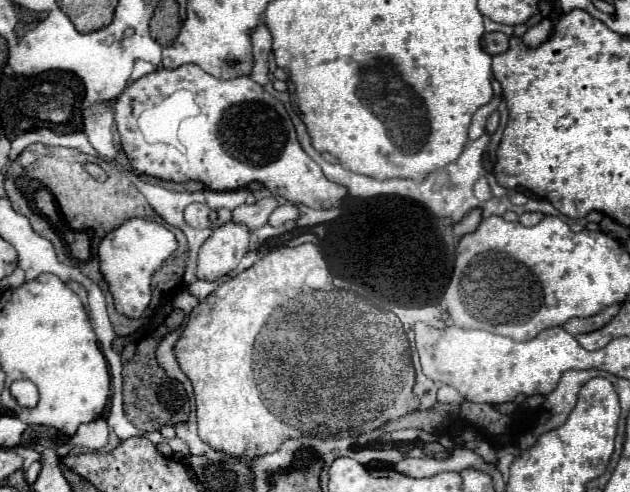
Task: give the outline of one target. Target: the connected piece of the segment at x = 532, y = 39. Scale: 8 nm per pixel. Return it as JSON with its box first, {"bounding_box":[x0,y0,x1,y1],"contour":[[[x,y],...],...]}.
{"bounding_box":[523,18,551,48],"contour":[[[543,18],[537,26],[529,28],[525,34],[523,34],[523,42],[529,46],[529,48],[535,48],[539,46],[541,42],[545,42],[551,34],[551,20],[549,18]]]}

